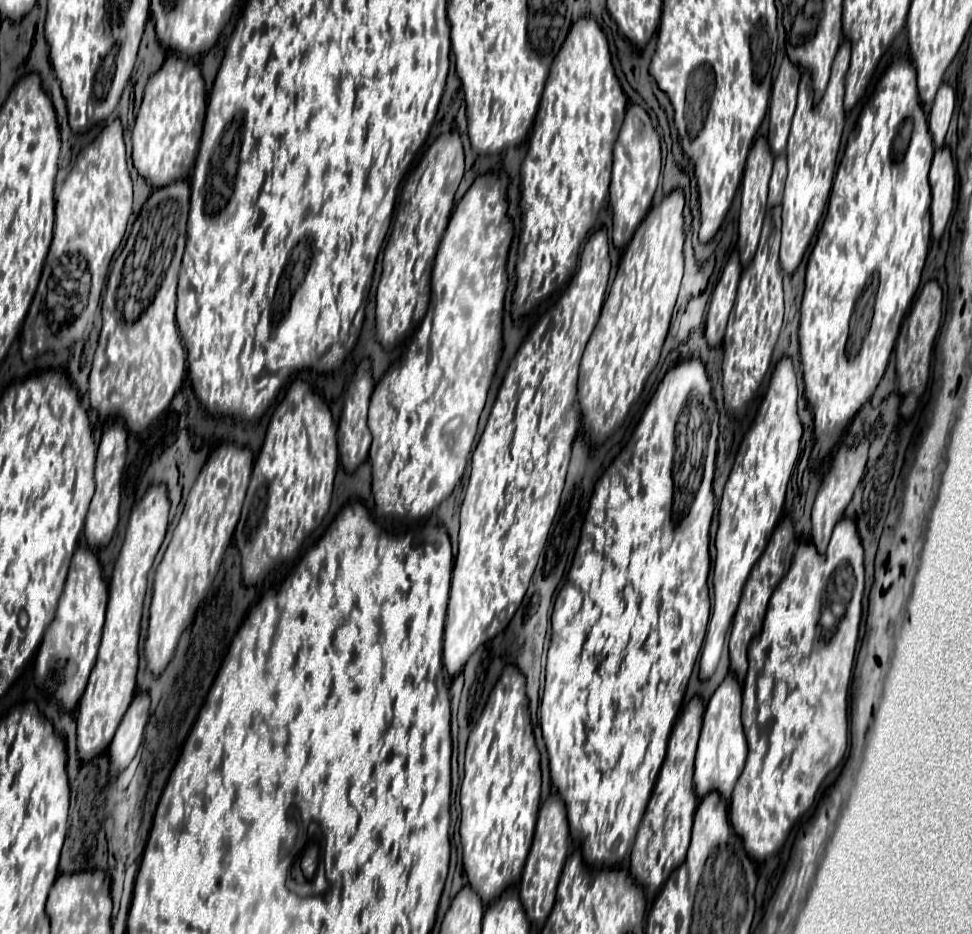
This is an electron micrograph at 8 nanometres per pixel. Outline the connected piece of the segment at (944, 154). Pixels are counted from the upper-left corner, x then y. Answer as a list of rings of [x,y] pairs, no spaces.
[[[949,147],[935,151],[931,171],[929,171],[929,183],[931,183],[931,197],[933,197],[931,233],[935,239],[941,239],[953,209],[953,195],[955,195],[955,165]]]

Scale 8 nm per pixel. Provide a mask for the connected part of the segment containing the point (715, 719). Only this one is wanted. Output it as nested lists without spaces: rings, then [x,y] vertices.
[[[729,673],[711,695],[705,711],[705,721],[703,721],[703,729],[697,745],[697,755],[695,755],[693,781],[695,781],[697,795],[703,797],[709,791],[717,791],[721,793],[721,797],[729,801],[735,781],[743,771],[745,757],[747,757],[747,741],[741,725],[741,685],[735,679],[735,675]]]

